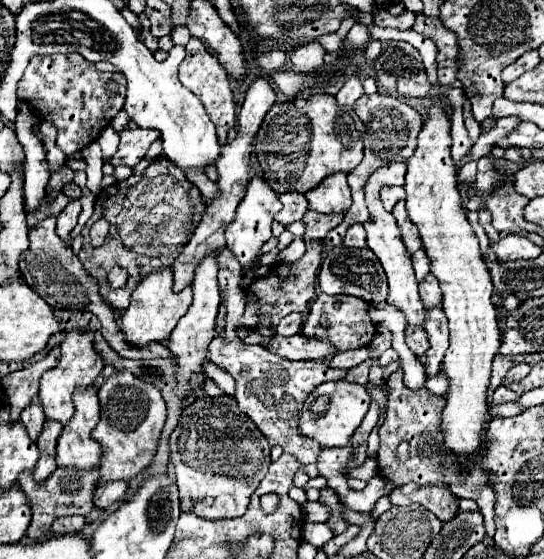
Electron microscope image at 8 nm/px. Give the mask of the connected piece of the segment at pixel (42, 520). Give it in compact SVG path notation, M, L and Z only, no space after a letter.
M58 467L46 483L36 483L32 479L32 473L22 473L20 479L18 479L18 485L20 489L24 491L28 503L30 503L30 509L32 509L32 523L26 531L26 535L30 539L40 539L44 535L50 533L50 527L54 523L54 519L58 517L64 517L64 515L90 515L90 511L94 509L94 483L98 479L98 471L76 471L72 467Z

